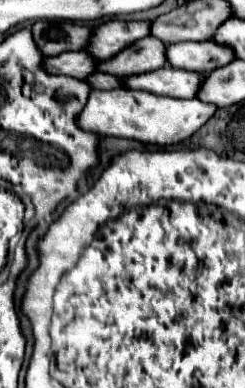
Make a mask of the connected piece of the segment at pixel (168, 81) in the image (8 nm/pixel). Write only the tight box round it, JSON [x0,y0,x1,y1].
[122,65,204,99]

